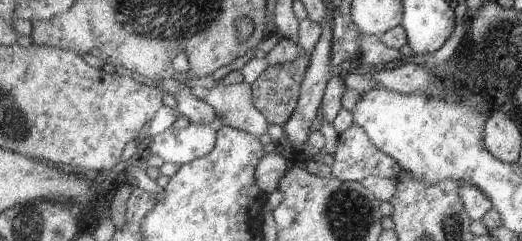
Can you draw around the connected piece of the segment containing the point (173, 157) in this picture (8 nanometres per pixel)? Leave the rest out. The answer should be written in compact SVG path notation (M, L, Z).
M190 122L188 127L175 130L173 127L153 136L149 154L159 156L164 163L185 165L199 158L208 156L216 148L217 130L204 124Z

